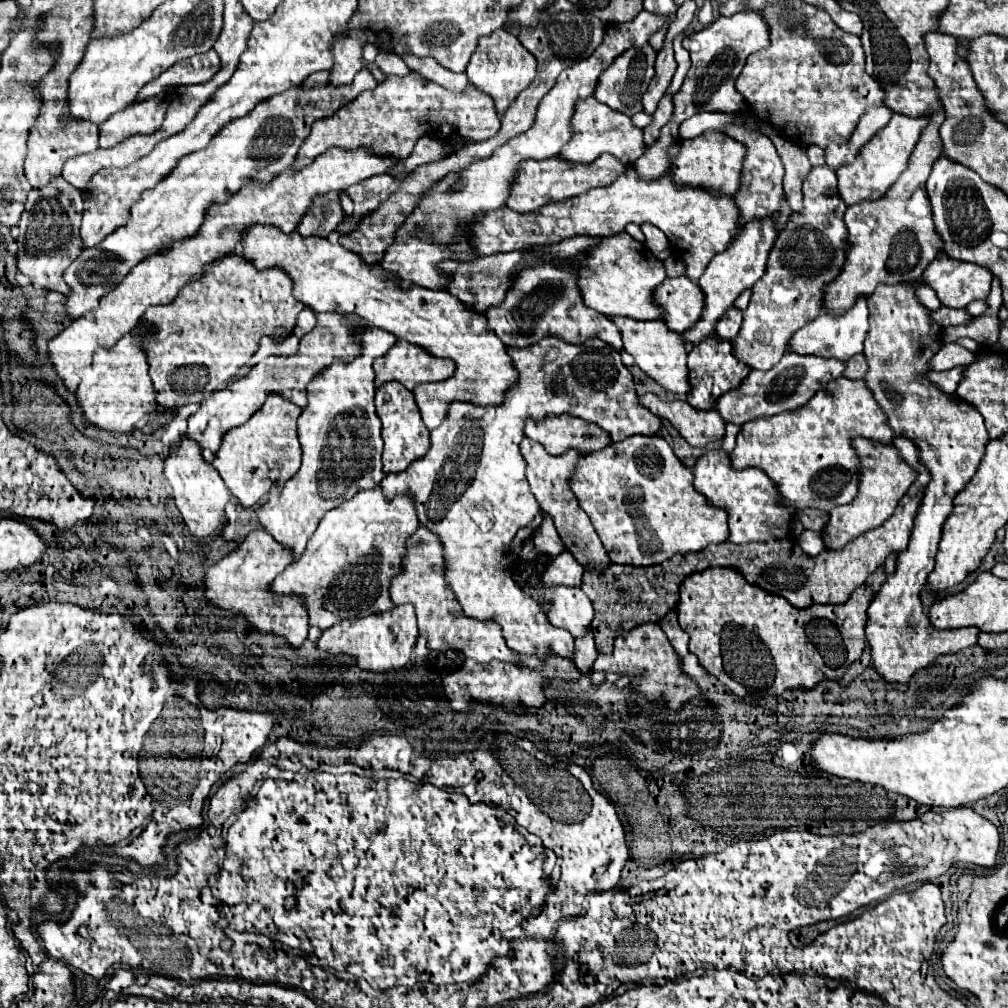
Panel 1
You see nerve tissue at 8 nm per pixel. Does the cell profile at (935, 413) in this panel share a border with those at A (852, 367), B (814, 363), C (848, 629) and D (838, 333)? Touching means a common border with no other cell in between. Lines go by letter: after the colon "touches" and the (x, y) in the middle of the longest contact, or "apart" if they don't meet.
A: touches (866, 365)
B: apart
C: touches (867, 618)
D: touches (868, 323)

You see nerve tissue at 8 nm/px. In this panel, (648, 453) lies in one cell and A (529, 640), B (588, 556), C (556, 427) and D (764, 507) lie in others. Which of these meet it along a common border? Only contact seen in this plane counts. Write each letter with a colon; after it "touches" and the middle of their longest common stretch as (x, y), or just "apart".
A: touches (636, 434)
B: touches (586, 512)
C: touches (598, 450)
D: touches (710, 503)

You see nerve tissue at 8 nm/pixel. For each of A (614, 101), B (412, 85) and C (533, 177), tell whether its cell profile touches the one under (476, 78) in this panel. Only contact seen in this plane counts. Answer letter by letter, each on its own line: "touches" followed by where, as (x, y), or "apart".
A: apart
B: touches (488, 96)
C: apart

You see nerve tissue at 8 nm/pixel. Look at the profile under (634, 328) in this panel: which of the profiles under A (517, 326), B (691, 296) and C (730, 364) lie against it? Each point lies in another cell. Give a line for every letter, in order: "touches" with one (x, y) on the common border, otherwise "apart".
A: touches (618, 331)
B: touches (670, 328)
C: touches (688, 374)

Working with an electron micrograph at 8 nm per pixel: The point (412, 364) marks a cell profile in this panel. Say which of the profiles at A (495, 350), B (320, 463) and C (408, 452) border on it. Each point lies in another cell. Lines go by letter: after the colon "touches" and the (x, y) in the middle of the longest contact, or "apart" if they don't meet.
A: touches (433, 356)
B: touches (376, 359)
C: touches (396, 382)

